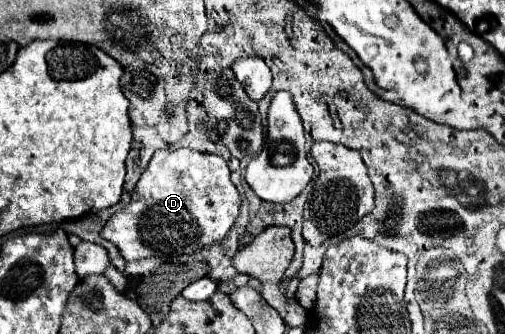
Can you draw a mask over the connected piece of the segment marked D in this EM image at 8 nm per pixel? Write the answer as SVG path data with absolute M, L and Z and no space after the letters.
M190 148L180 150L156 150L148 168L142 172L132 200L126 208L118 210L102 228L102 236L112 242L124 260L142 260L150 256L176 256L176 254L190 254L212 242L218 242L226 236L232 228L240 208L240 194L230 180L230 168L222 156L204 154Z

